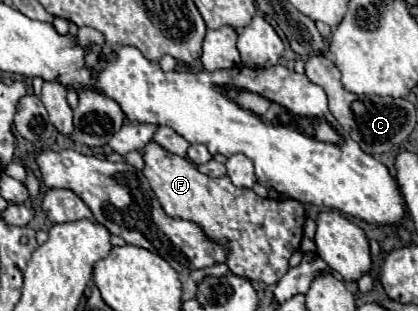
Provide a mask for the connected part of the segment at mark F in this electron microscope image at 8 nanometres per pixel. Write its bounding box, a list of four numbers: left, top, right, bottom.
[140,141,304,285]

